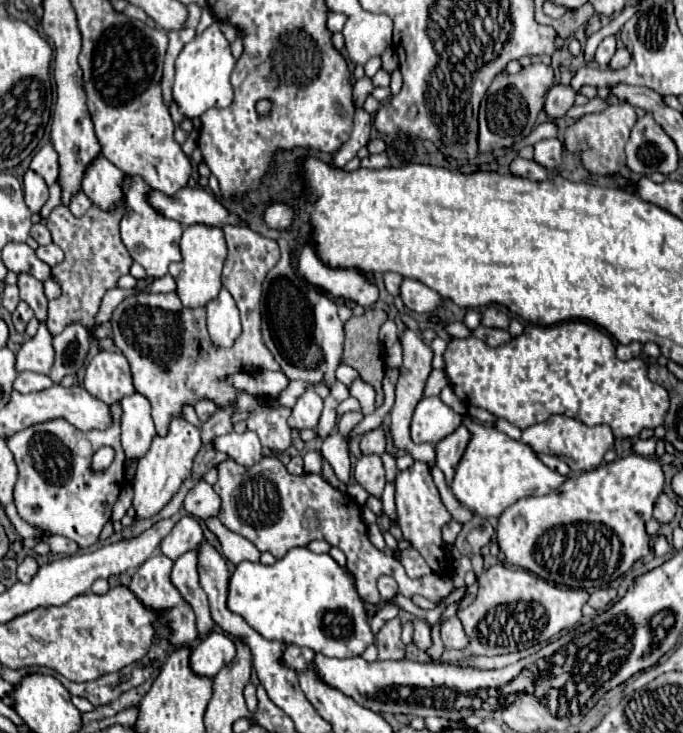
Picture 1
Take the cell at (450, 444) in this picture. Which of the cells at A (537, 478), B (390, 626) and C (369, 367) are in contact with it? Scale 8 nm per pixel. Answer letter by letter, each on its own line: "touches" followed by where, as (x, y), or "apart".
A: touches (462, 454)
B: apart
C: apart

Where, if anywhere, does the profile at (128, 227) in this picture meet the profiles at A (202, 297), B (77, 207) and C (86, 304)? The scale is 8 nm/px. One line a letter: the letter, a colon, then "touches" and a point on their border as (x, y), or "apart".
A: touches (180, 251)
B: apart
C: touches (121, 239)

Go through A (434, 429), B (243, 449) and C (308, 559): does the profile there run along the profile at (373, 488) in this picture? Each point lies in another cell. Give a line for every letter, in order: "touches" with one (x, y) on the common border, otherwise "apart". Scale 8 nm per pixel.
A: apart
B: apart
C: apart

